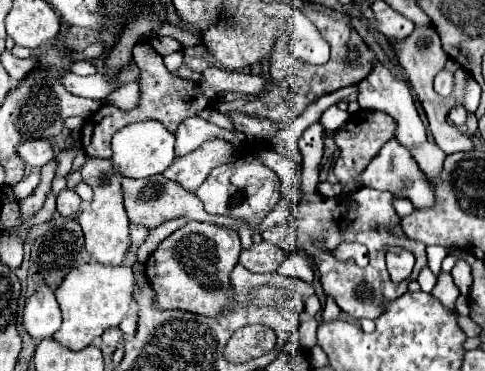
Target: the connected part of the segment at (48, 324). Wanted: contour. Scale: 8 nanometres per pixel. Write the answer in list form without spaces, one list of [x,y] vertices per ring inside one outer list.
[[[42,284],[28,298],[22,314],[22,324],[26,332],[38,342],[44,338],[52,338],[52,334],[62,324],[62,312],[54,298],[54,288]]]

